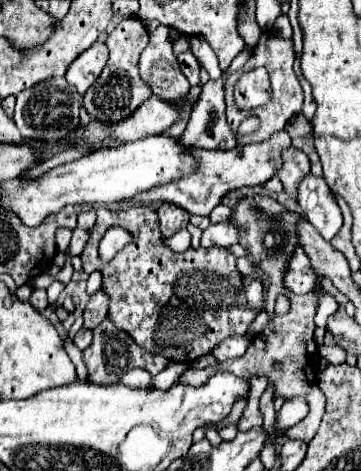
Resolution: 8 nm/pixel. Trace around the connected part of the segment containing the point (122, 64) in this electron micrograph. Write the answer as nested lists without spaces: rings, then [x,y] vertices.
[[[128,17],[122,19],[118,27],[108,35],[106,45],[110,49],[110,59],[96,83],[92,85],[92,89],[86,93],[84,107],[92,117],[100,119],[102,123],[116,123],[126,119],[142,101],[146,101],[152,95],[150,87],[140,79],[138,73],[138,57],[148,45],[148,31],[138,17]]]

